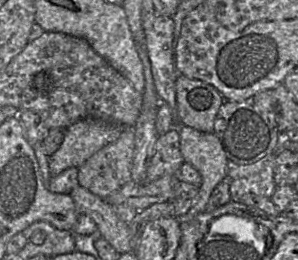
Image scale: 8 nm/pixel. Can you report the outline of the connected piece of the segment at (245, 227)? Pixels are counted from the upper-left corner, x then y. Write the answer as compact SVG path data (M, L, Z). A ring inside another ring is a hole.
M233 214L216 218L209 227L210 235L221 235L224 238L253 244L253 242L271 242L269 234L250 219Z

